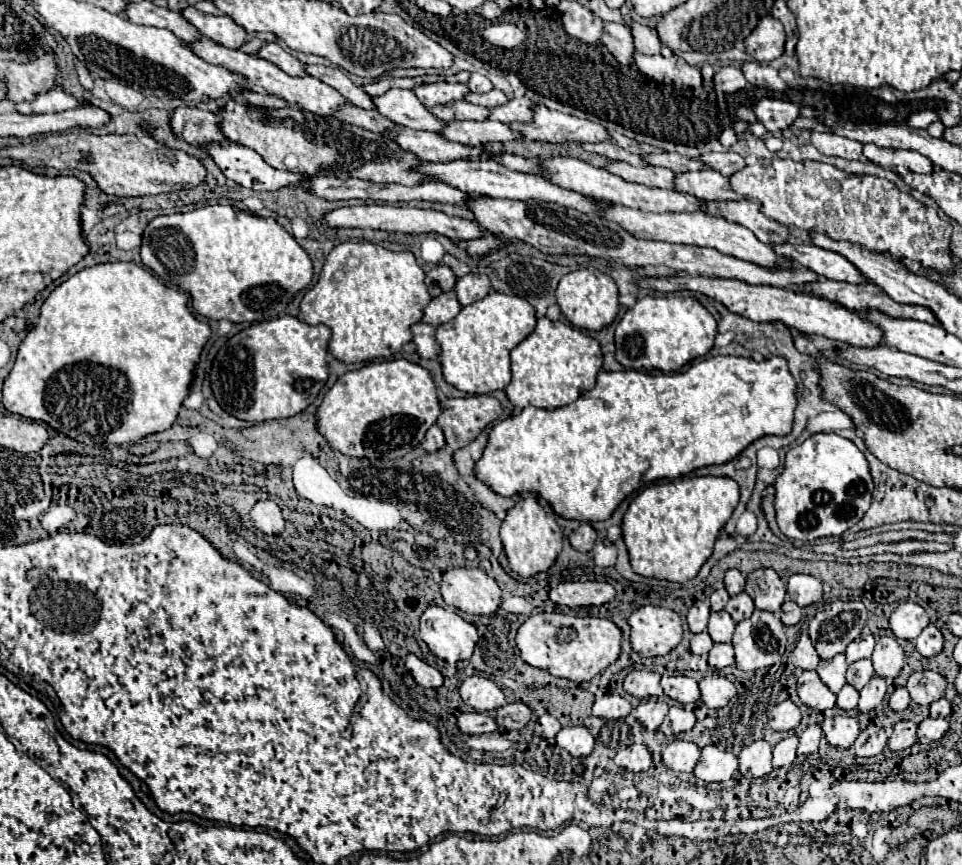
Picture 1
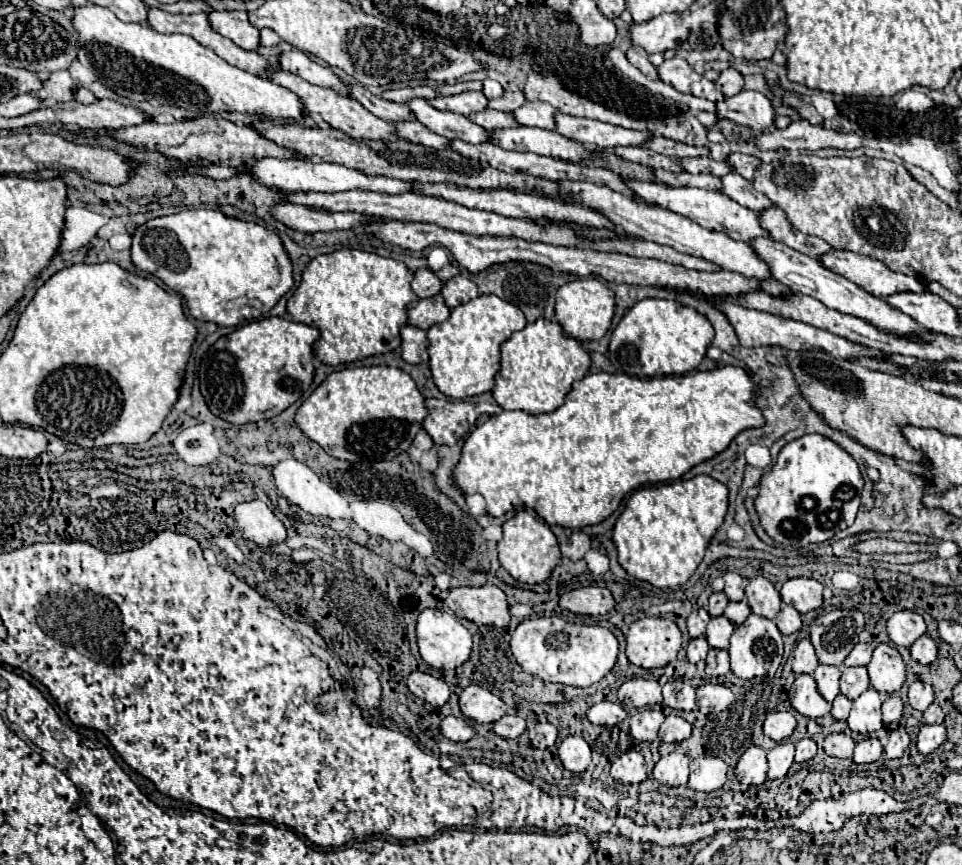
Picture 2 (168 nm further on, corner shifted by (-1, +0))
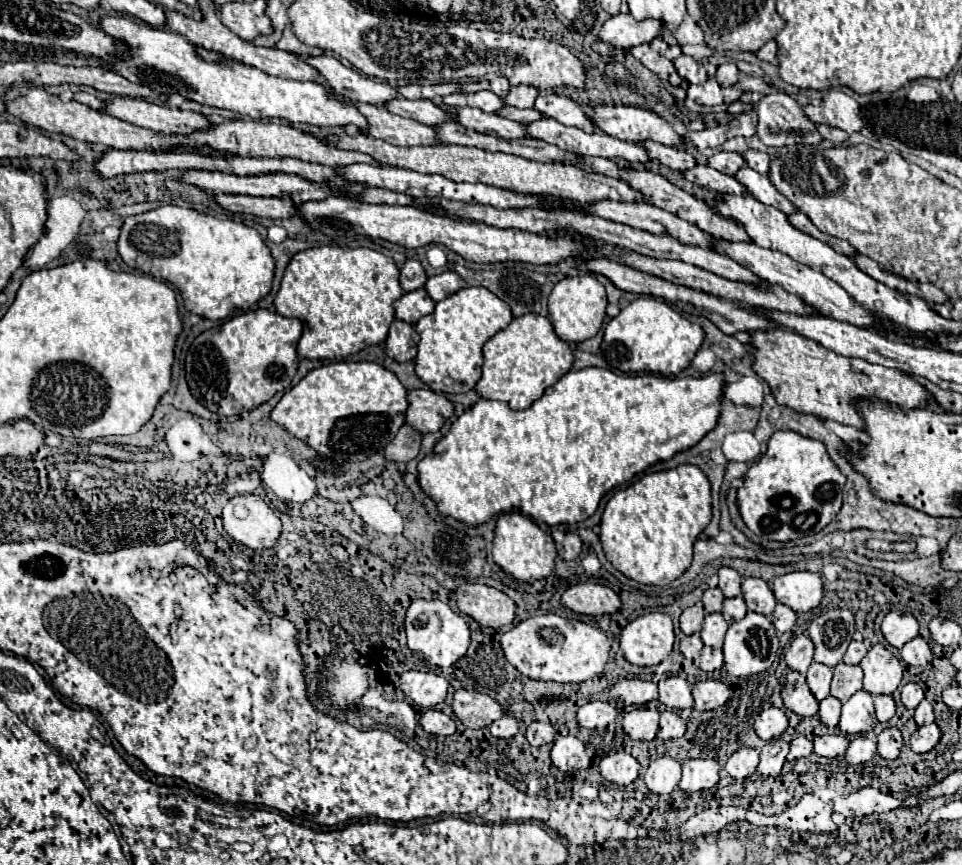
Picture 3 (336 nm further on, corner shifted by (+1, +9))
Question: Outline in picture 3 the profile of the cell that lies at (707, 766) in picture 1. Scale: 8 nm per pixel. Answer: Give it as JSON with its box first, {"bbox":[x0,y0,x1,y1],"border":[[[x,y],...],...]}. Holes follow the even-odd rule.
{"bbox":[680,758,720,792],"border":[[[696,758],[682,762],[682,780],[680,790],[694,792],[694,790],[708,790],[718,784],[720,764],[714,758]]]}

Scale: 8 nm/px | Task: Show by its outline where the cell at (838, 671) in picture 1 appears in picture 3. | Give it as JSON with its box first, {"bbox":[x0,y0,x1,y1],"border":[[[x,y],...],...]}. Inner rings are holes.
{"bbox":[806,662,832,700],"border":[[[812,662],[806,678],[808,678],[808,686],[810,686],[812,694],[818,700],[824,700],[830,694],[830,682],[832,682],[832,668],[830,666],[820,664],[820,662]]]}

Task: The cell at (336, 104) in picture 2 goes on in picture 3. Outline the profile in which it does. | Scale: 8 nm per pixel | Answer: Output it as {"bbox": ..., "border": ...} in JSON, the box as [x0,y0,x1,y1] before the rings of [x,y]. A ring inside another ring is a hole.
{"bbox":[354,102,438,146],"border":[[[354,102],[354,108],[366,118],[368,128],[362,132],[372,138],[380,138],[384,142],[396,144],[396,146],[416,146],[416,144],[438,144],[434,138],[434,130],[426,124],[420,124],[410,118],[396,116],[388,112],[384,106],[372,106]]]}

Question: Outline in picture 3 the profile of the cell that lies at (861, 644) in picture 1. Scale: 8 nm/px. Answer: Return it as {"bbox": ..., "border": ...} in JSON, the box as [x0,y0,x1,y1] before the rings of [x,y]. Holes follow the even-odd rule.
{"bbox":[844,640,866,664],"border":[[[852,640],[846,654],[844,654],[844,662],[846,664],[860,664],[860,660],[866,656],[866,646],[862,642]]]}

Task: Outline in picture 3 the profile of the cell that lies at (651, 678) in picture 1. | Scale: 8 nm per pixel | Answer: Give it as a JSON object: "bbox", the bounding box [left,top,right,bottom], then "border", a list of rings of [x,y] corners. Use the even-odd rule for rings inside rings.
{"bbox":[610,678,658,704],"border":[[[624,678],[612,686],[610,694],[614,700],[620,700],[624,704],[646,704],[658,698],[658,686],[650,680]]]}

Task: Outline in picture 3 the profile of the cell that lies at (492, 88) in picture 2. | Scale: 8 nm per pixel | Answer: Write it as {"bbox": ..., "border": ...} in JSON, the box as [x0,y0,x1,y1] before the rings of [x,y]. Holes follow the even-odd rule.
{"bbox":[490,76,510,96],"border":[[[496,76],[496,78],[490,80],[490,90],[494,94],[498,94],[498,96],[506,96],[506,92],[510,90],[510,84],[508,84],[508,80],[504,76]]]}

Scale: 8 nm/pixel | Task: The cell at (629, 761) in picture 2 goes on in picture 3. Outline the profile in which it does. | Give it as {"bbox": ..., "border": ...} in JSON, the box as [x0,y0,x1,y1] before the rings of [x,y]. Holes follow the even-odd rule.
{"bbox":[600,752,642,786],"border":[[[610,752],[600,760],[600,774],[618,786],[628,786],[632,784],[640,774],[642,766],[640,762],[626,752]]]}

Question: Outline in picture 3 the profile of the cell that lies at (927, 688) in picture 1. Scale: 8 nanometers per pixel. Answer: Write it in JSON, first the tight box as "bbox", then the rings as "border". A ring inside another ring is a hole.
{"bbox":[902,682,924,710],"border":[[[908,682],[904,688],[902,688],[902,704],[910,710],[914,710],[922,700],[924,700],[924,690],[920,684],[916,682]]]}

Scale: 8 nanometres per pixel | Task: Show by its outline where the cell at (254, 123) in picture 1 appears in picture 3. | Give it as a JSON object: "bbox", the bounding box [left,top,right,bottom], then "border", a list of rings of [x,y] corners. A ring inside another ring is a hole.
{"bbox":[324,134,644,202],"border":[[[340,134],[340,136],[328,136],[324,138],[326,144],[332,144],[334,148],[342,150],[354,150],[364,152],[378,160],[380,164],[396,166],[396,168],[408,168],[422,174],[442,174],[454,182],[482,182],[490,184],[502,190],[512,190],[520,194],[542,194],[542,196],[558,196],[578,202],[592,202],[592,200],[624,200],[624,202],[644,202],[638,192],[632,188],[626,188],[620,180],[610,180],[610,176],[590,176],[588,172],[582,172],[578,166],[572,164],[556,164],[556,162],[536,162],[526,160],[512,154],[502,152],[488,152],[480,148],[468,148],[468,146],[446,146],[446,144],[434,144],[434,146],[394,146],[384,140],[374,140],[366,134]]]}

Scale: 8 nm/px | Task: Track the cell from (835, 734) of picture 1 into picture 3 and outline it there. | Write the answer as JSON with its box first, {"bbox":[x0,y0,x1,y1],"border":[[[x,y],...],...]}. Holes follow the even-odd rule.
{"bbox":[814,734,850,758],"border":[[[826,734],[814,740],[814,752],[818,756],[826,756],[826,758],[836,758],[840,754],[846,752],[850,740],[844,734]]]}

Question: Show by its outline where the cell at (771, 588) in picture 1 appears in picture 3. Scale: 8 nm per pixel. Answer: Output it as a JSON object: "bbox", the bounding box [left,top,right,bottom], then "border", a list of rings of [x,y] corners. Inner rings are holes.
{"bbox":[742,578,776,616],"border":[[[744,578],[742,592],[744,592],[744,600],[748,604],[748,610],[766,614],[766,616],[770,616],[774,612],[776,598],[774,598],[768,582],[764,582],[762,578]]]}

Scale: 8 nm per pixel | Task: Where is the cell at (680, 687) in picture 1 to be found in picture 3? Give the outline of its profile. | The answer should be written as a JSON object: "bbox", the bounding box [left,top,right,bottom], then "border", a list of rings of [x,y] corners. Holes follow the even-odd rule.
{"bbox":[658,676,694,708],"border":[[[670,676],[662,678],[658,682],[660,688],[660,702],[670,708],[694,708],[694,698],[692,698],[692,686],[680,678],[680,676]]]}

